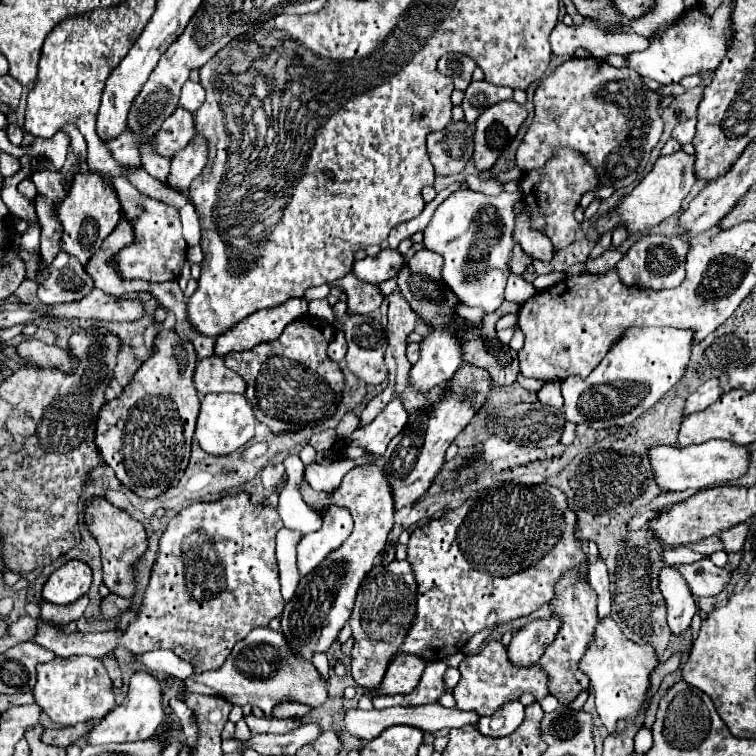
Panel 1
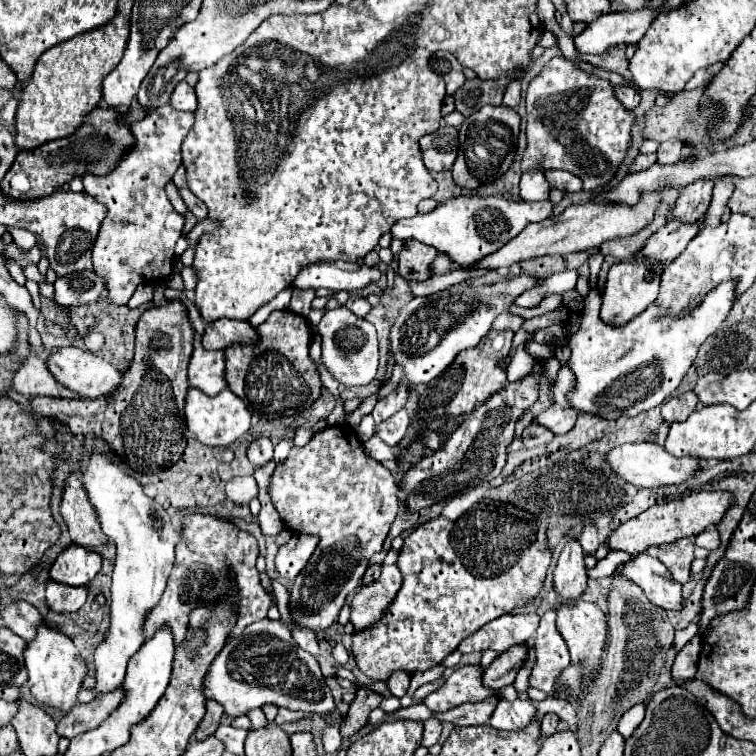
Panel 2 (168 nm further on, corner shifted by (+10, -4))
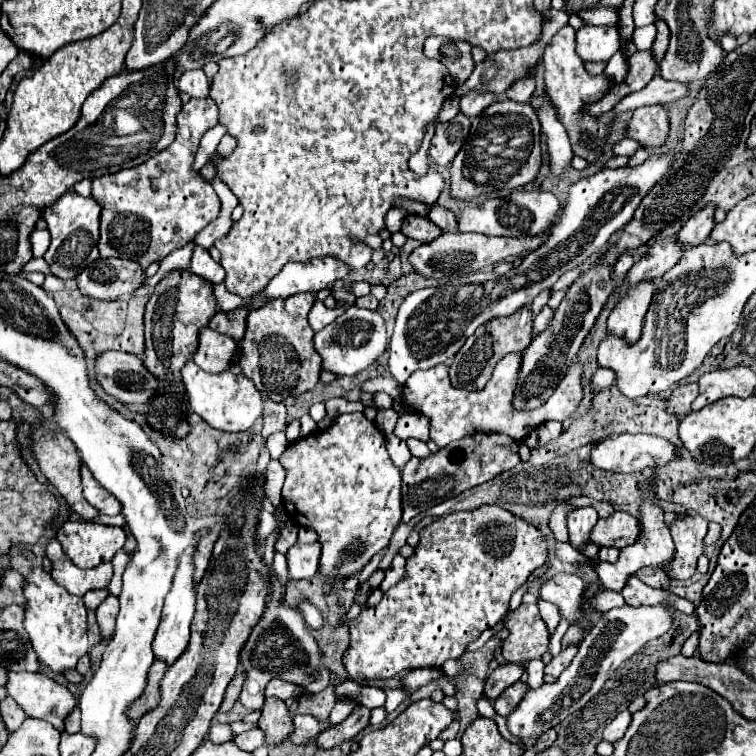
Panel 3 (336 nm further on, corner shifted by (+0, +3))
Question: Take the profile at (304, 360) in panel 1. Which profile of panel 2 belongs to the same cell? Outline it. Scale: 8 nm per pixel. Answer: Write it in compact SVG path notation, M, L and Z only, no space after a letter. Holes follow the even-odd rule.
M288 309L272 311L270 317L258 325L262 329L262 341L258 343L234 343L226 349L226 383L246 401L250 413L260 419L276 419L284 415L296 415L308 409L322 391L322 381L312 363L308 349L312 341L312 329L306 317Z

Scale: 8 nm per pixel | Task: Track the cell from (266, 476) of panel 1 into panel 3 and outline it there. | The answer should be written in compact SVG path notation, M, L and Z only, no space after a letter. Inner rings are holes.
M266 400L264 402L264 430L262 430L262 438L266 440L268 436L272 436L276 432L284 432L284 430L286 430L286 406L284 406L284 402Z

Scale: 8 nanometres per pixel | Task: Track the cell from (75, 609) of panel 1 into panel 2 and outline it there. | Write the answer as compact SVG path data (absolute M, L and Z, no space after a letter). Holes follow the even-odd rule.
M56 581L46 583L46 599L48 605L58 611L58 613L74 613L78 611L88 597L88 585L72 587L72 585L62 585Z

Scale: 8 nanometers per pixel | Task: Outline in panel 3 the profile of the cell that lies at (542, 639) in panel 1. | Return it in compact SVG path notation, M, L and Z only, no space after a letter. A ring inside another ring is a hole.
M508 662L508 664L496 668L486 680L486 686L484 686L486 698L490 698L490 700L498 698L508 686L512 686L514 682L520 680L524 670L526 670L524 662Z

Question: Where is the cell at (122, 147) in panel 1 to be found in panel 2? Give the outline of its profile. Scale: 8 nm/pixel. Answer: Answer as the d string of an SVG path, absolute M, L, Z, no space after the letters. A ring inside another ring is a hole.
M172 105L158 107L132 125L138 145L122 159L114 173L106 177L86 175L82 179L84 191L108 209L94 241L92 261L94 271L106 277L108 297L116 305L126 305L140 283L164 279L172 273L174 245L182 235L184 215L172 207L164 187L182 165L180 145L192 125L194 113L176 111Z

